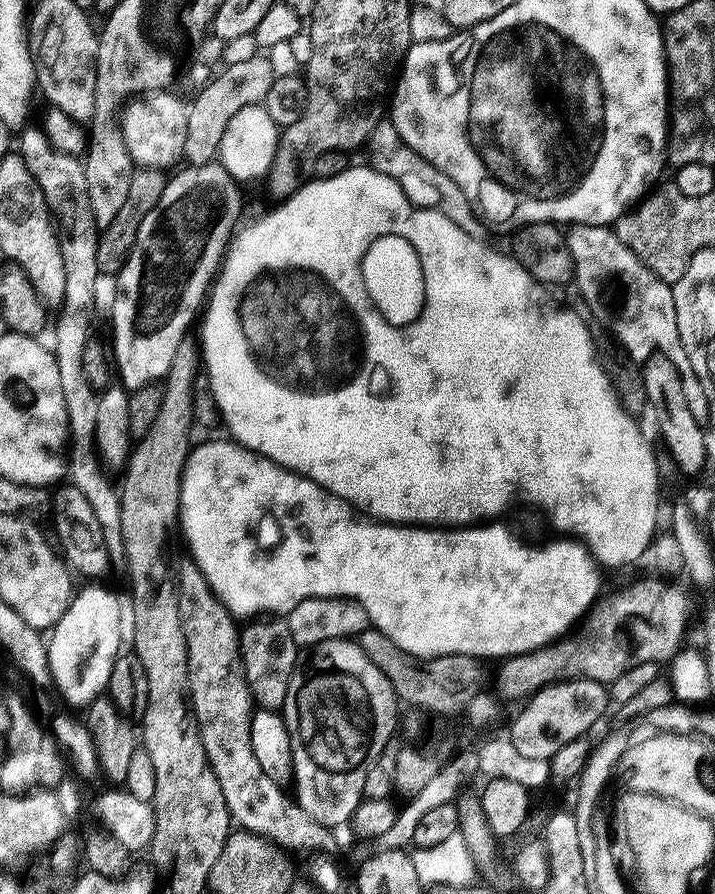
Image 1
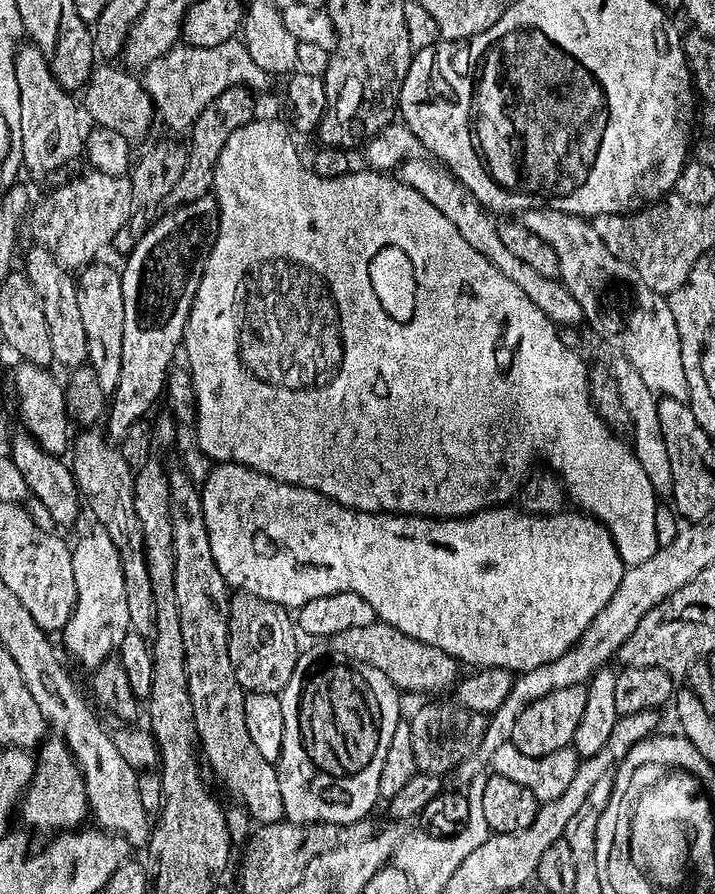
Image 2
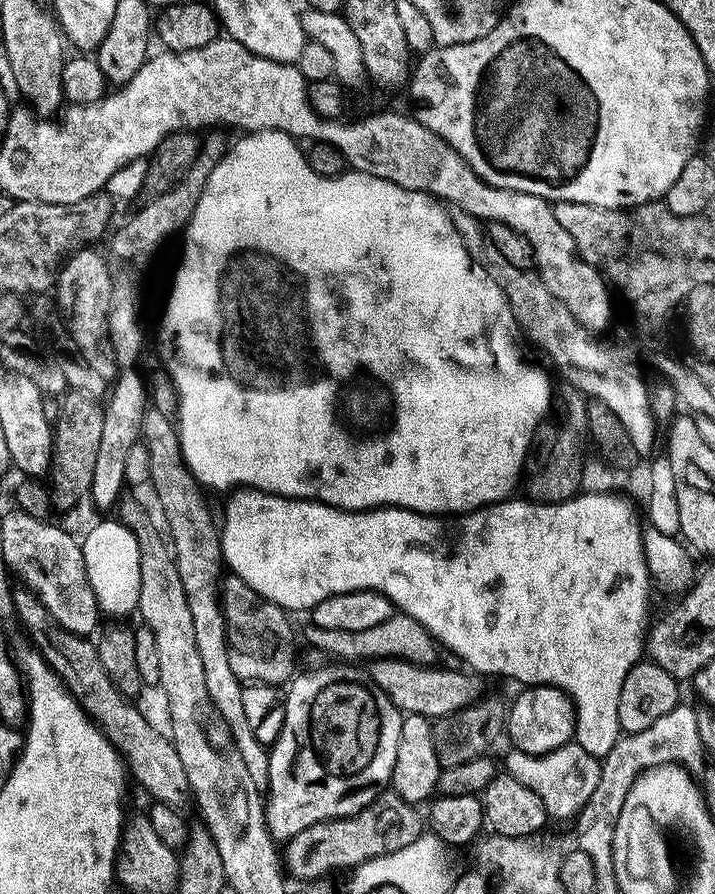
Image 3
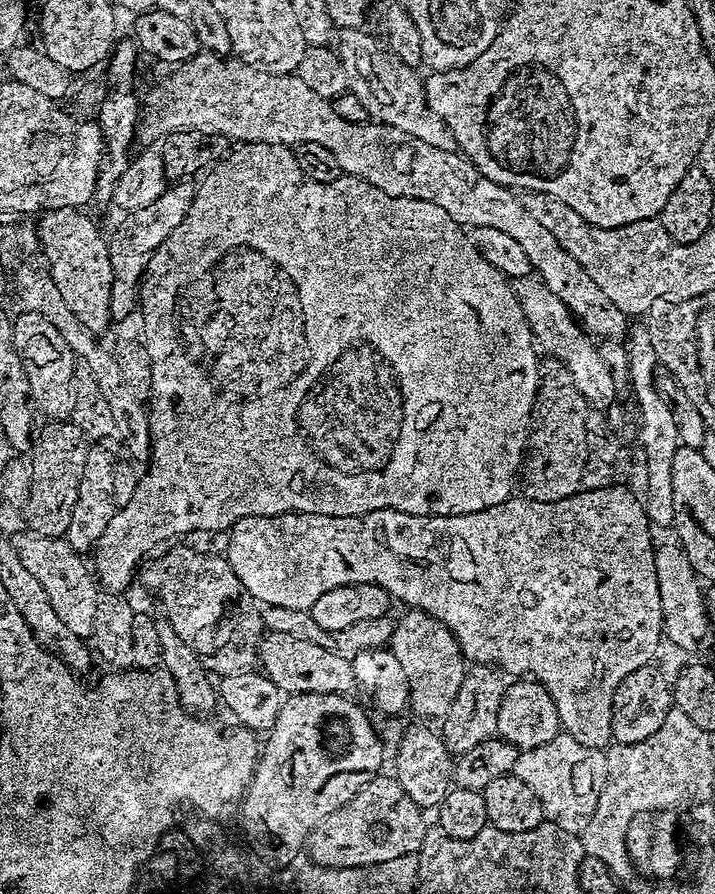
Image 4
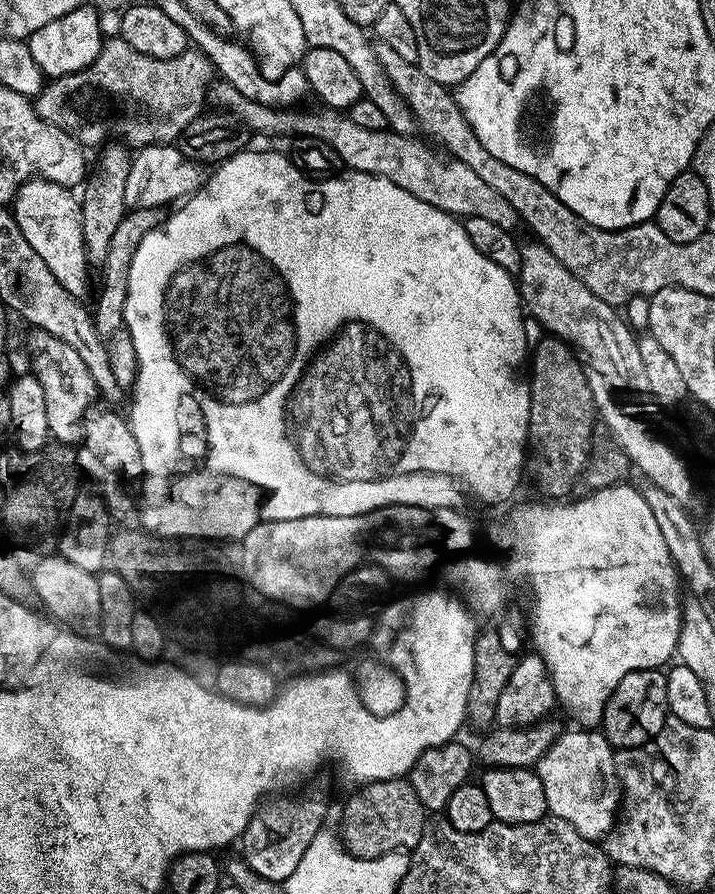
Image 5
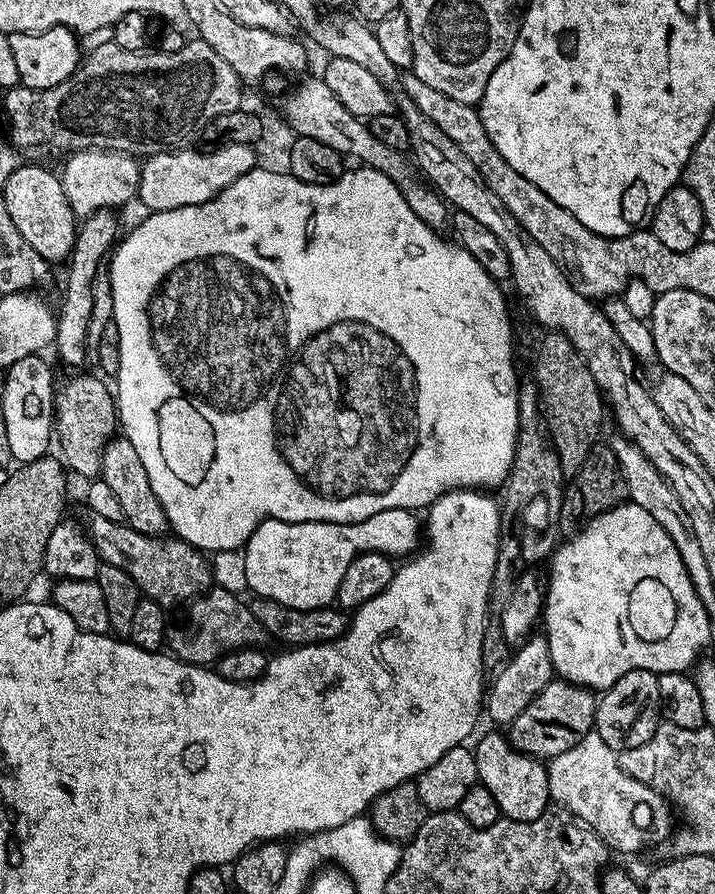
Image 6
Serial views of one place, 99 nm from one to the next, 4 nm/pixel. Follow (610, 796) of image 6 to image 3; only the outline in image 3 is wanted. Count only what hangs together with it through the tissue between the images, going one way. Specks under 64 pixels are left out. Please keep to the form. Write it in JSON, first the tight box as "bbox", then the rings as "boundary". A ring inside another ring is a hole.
{"bbox":[504,742,601,820],"boundary":[[[574,742],[563,744],[558,750],[548,752],[544,756],[531,756],[525,752],[509,751],[504,764],[507,775],[518,778],[522,786],[530,786],[538,798],[542,798],[542,806],[546,806],[549,817],[555,820],[568,820],[580,815],[586,806],[590,794],[598,786],[601,761],[597,757],[586,754],[582,746]]]}

